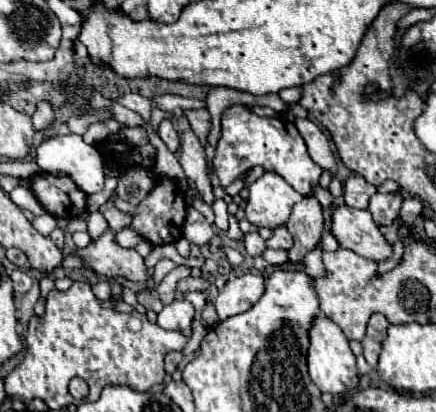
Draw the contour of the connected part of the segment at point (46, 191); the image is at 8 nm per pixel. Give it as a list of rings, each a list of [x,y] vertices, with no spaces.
[[[42,172],[32,178],[32,190],[56,218],[74,218],[86,210],[86,194],[68,176]]]

